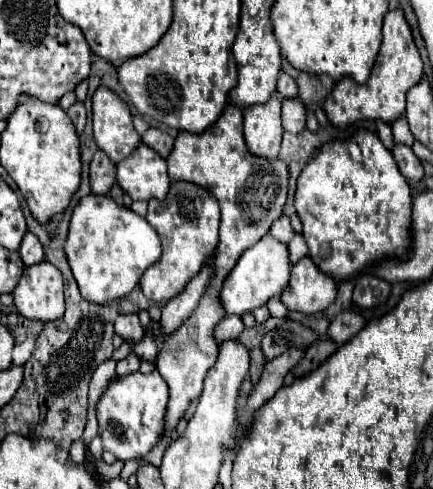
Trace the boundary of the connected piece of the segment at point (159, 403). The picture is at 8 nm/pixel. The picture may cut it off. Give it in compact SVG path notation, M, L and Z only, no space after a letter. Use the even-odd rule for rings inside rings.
M151 371L147 375L143 373L131 373L123 379L117 379L115 383L109 385L109 389L105 391L103 399L97 405L97 419L99 419L99 427L101 427L101 439L103 445L121 461L129 461L129 459L143 459L161 439L163 431L165 431L165 411L167 411L167 401L169 401L169 387L163 381L163 377L159 375L159 371Z

